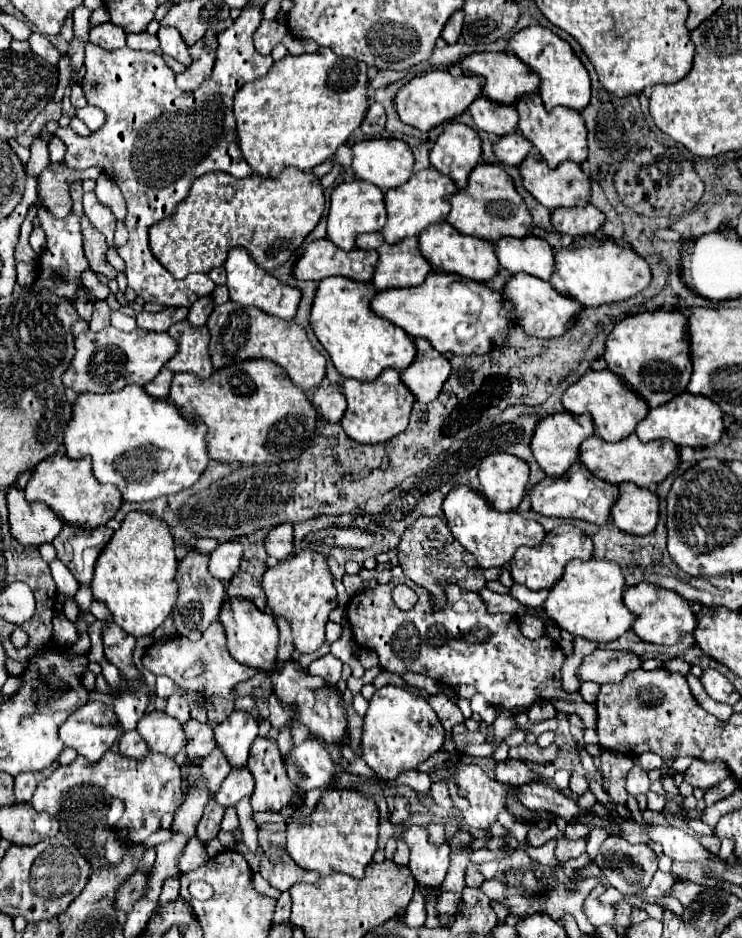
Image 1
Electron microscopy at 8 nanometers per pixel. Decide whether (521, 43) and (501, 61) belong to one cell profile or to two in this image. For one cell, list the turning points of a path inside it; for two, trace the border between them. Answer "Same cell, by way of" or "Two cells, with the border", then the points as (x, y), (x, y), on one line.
Two cells, with the border (505, 49), (515, 54), (525, 65), (528, 65), (538, 74), (540, 79), (538, 91)

